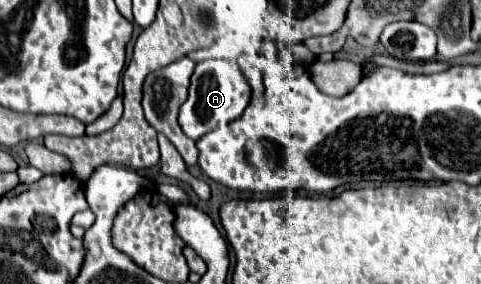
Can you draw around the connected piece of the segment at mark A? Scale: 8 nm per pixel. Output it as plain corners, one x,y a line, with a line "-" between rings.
204,60
198,62
190,78
188,100
180,108
180,128
192,140
198,140
212,128
236,120
250,102
250,84
246,82
240,66
232,60

